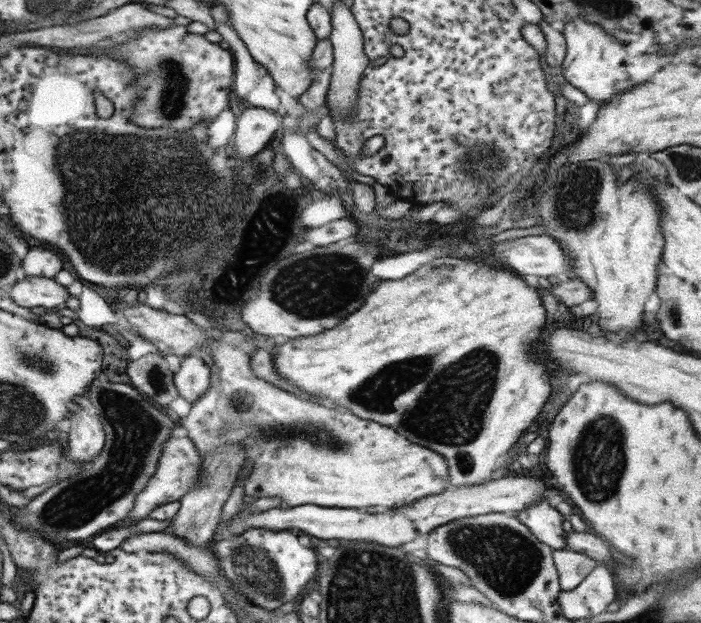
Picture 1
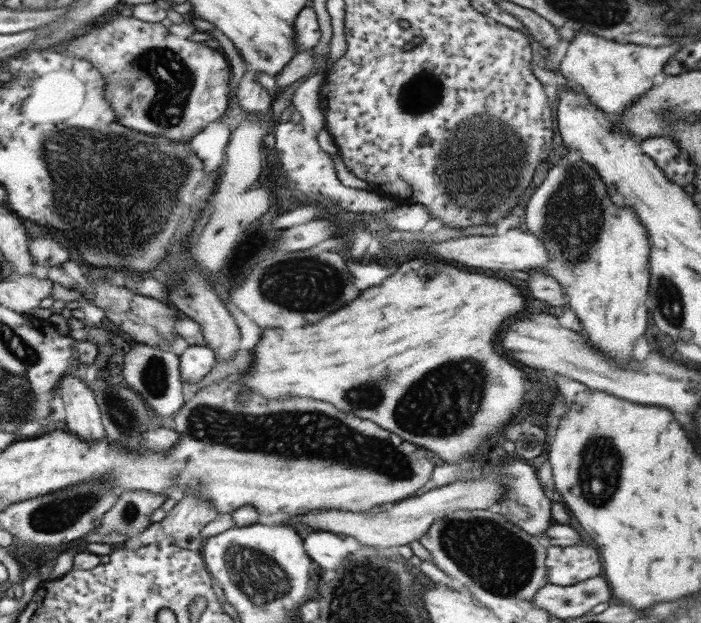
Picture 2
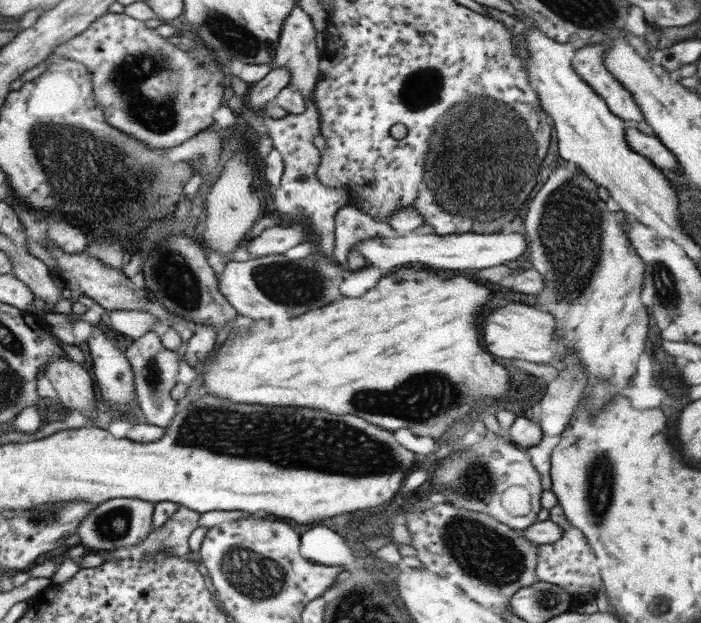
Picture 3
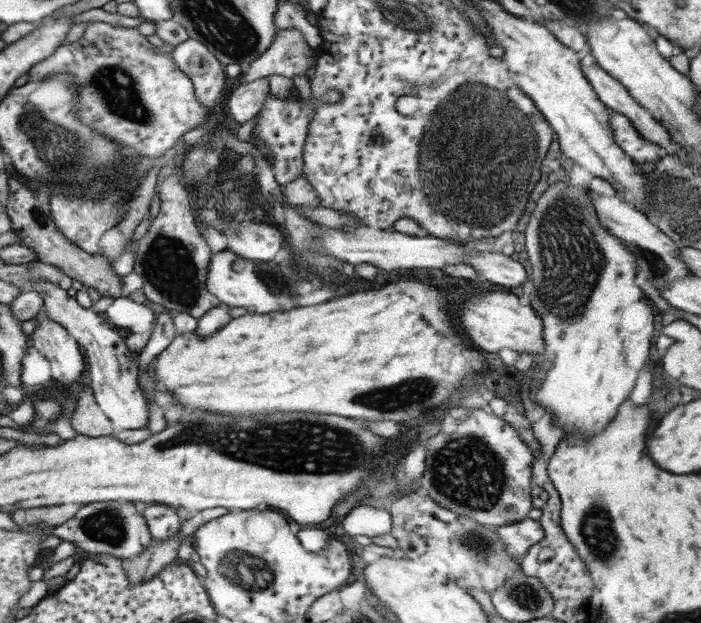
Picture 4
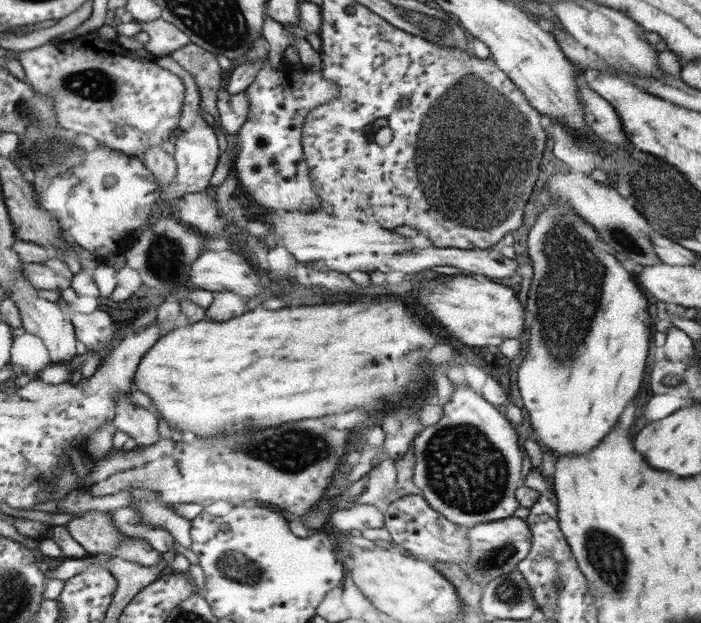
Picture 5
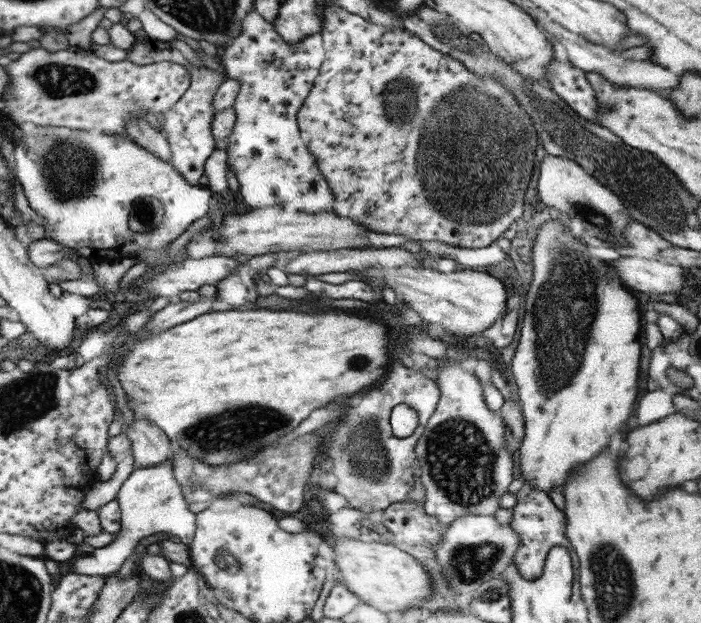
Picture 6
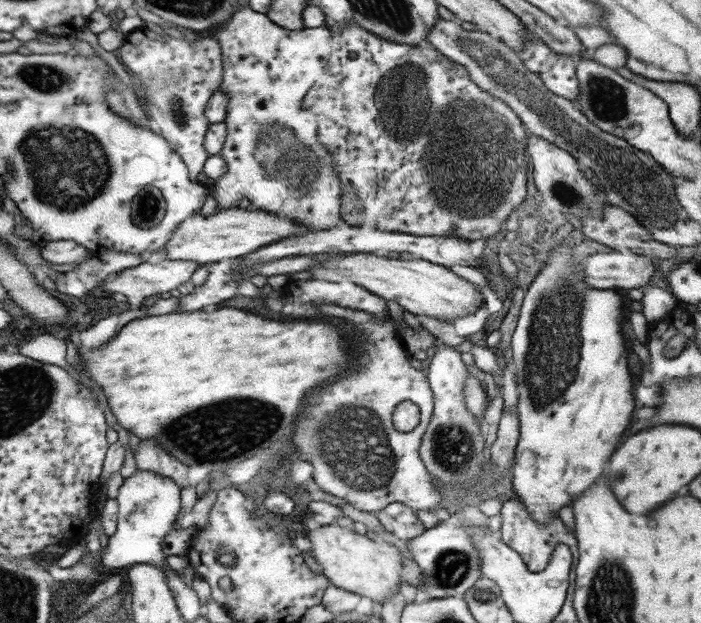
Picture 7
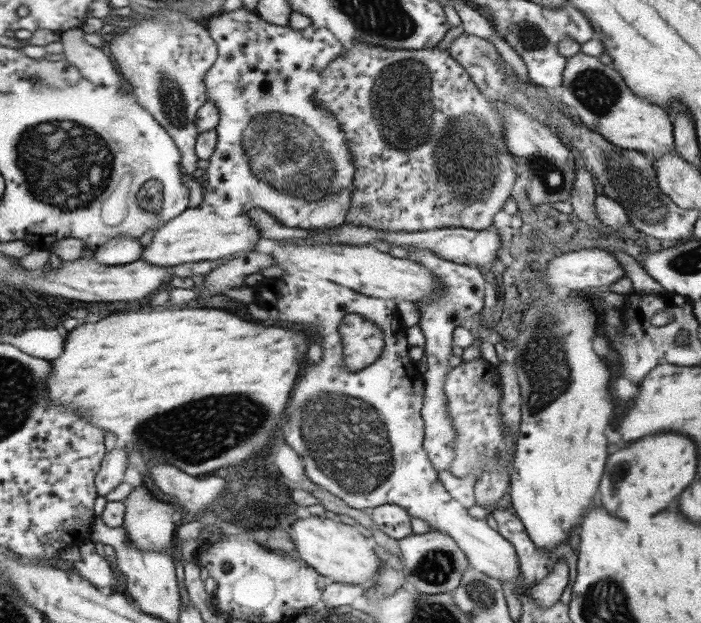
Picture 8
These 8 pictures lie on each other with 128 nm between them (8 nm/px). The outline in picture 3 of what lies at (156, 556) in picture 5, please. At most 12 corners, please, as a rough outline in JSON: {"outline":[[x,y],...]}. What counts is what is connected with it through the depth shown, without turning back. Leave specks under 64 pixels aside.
{"outline":[[115,498],[77,525],[79,545],[133,547],[152,531],[152,503]]}

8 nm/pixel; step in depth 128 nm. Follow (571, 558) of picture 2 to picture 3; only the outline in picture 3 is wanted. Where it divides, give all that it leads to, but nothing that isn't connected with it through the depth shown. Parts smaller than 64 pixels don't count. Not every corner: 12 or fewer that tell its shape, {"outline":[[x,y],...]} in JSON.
{"outline":[[557,504],[562,530],[539,545],[536,577],[564,588],[578,606],[602,582],[592,548]]}

